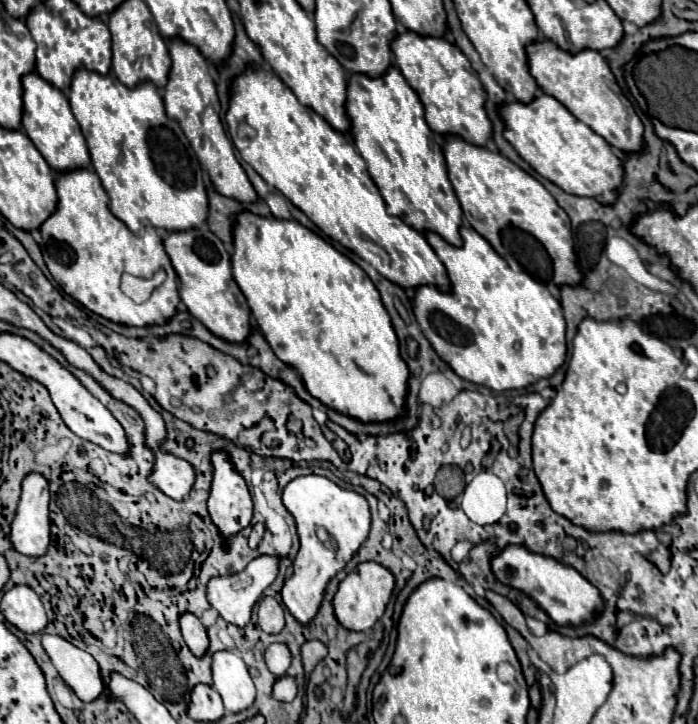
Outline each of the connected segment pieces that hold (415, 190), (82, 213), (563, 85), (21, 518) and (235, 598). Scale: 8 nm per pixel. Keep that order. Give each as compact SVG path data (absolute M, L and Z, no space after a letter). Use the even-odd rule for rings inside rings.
M389 67L387 73L377 79L351 75L347 115L351 119L355 147L365 159L371 179L379 187L387 211L403 219L415 231L433 231L447 243L461 247L459 227L463 225L463 211L447 177L443 145L425 123L423 105L405 77L395 67Z
M91 167L59 173L55 185L59 195L57 211L39 229L43 237L43 259L53 279L69 297L109 321L135 327L165 325L175 315L181 299L177 273L163 249L163 239L159 233L153 227L145 227L141 235L131 233L127 225L123 225L123 221L109 211L109 197ZM159 269L167 271L167 281L151 295L151 301L137 305L121 293L119 281L123 273L151 279Z
M541 39L527 47L529 69L543 93L555 97L563 103L579 121L589 125L597 135L601 135L609 145L623 153L643 153L643 123L635 113L633 103L623 95L615 81L605 57L599 51L585 49L577 55L565 53L553 41Z
M39 473L23 479L23 493L11 525L13 547L29 557L39 557L49 547L49 483Z
M261 555L253 559L241 573L227 575L227 577L211 577L207 583L207 601L211 603L213 609L217 609L217 613L225 621L237 627L247 625L247 621L251 619L253 605L261 599L261 593L275 581L277 571L279 571L279 561L281 559L277 555Z

